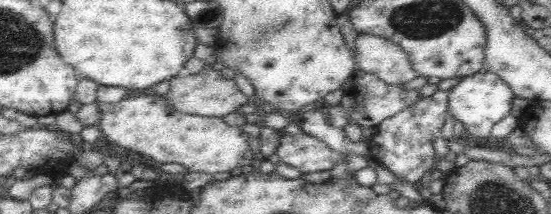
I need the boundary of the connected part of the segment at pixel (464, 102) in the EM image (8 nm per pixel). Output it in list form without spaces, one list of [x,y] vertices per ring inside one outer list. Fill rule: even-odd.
[[[477,71],[465,77],[449,94],[447,114],[455,116],[466,128],[466,140],[491,135],[491,128],[511,115],[513,100],[517,96],[513,89],[496,74]]]

